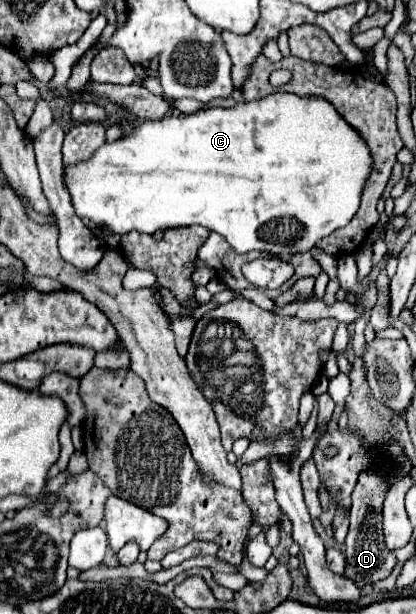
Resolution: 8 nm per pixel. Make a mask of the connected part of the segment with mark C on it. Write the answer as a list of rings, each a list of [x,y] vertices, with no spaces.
[[[272,93],[268,97],[250,101],[250,103],[238,103],[232,109],[212,107],[212,109],[200,109],[192,115],[170,115],[160,121],[142,121],[128,137],[122,137],[114,143],[104,143],[92,159],[66,167],[64,169],[64,183],[68,185],[68,191],[74,201],[74,209],[78,211],[78,217],[82,217],[90,227],[100,227],[106,231],[114,231],[118,235],[124,235],[128,231],[140,231],[152,235],[154,231],[164,231],[170,227],[188,227],[188,225],[202,225],[210,231],[220,233],[236,253],[250,253],[250,251],[264,251],[272,255],[298,255],[304,251],[310,251],[320,239],[328,237],[336,229],[350,223],[350,219],[356,215],[360,207],[360,197],[366,185],[366,179],[370,177],[374,169],[374,159],[370,153],[368,143],[362,139],[362,135],[346,123],[346,119],[334,109],[330,101],[324,101],[322,97],[298,97],[294,93]]]

